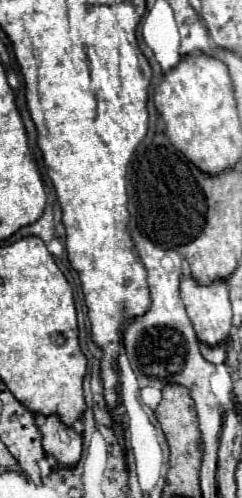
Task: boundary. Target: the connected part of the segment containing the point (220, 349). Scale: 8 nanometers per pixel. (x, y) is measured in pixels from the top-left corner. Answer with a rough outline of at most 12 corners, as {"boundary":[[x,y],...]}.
{"boundary":[[202,345],[202,353],[210,363],[226,361],[226,345]]}

